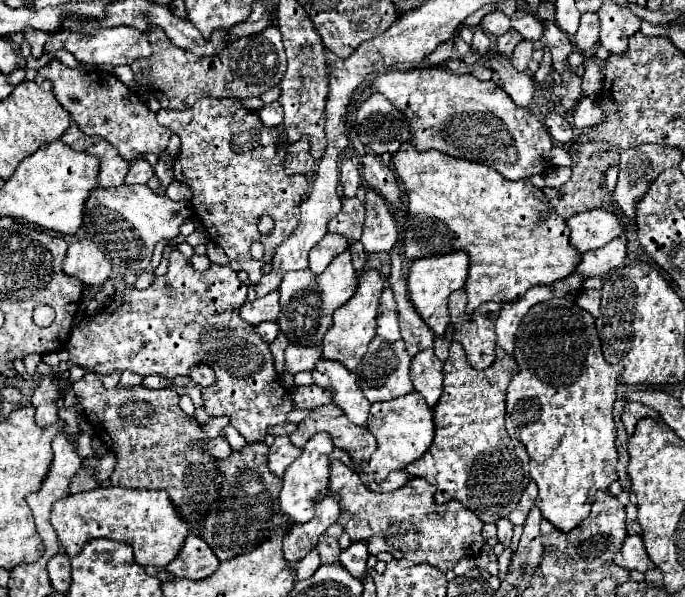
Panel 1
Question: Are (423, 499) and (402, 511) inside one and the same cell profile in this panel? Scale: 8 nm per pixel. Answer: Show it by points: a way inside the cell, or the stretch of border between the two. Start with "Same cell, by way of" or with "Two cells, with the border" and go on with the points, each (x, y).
Same cell, by way of (419, 511)

